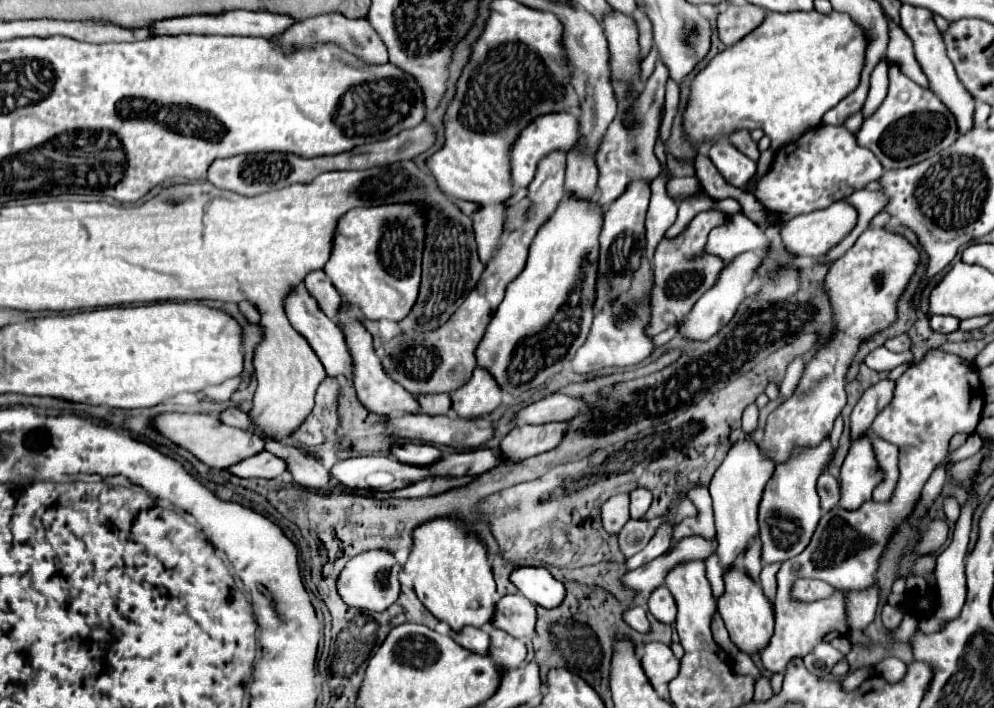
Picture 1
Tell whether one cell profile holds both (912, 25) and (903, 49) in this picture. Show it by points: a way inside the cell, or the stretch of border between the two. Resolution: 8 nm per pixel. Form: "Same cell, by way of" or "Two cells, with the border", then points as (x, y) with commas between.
Two cells, with the border (900, 25), (901, 29), (905, 31), (913, 42), (915, 59), (917, 59), (921, 69), (928, 77), (930, 88)

